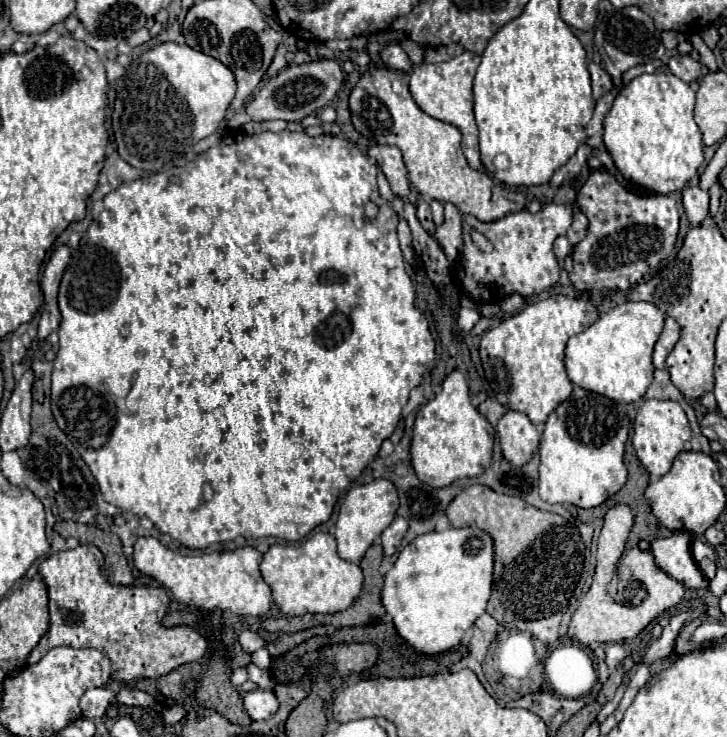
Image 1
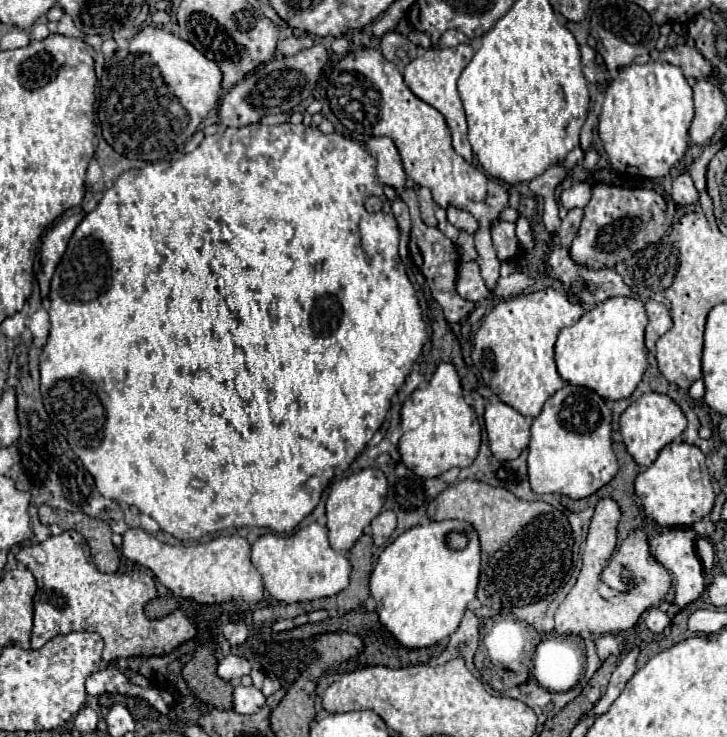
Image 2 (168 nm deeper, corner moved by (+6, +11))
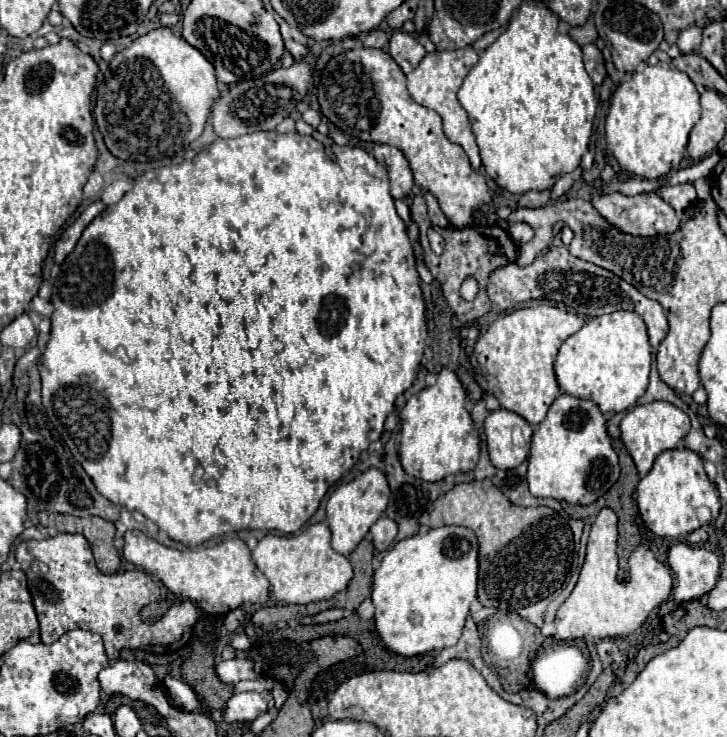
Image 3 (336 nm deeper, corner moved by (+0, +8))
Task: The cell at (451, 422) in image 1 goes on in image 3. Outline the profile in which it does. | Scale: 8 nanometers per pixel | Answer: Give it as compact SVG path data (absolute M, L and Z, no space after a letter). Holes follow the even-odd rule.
M442 369L438 381L432 387L412 395L400 411L402 441L400 441L400 463L408 475L424 481L440 481L446 475L472 471L480 455L480 437L474 429L470 413L464 409L466 391L458 381L456 373Z

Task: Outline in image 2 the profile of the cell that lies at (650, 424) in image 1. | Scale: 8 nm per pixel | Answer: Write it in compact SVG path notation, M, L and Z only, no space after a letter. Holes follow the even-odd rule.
M656 392L642 394L624 410L620 418L620 432L624 444L640 468L648 468L658 458L660 450L674 438L678 438L684 432L684 428L686 428L686 416L680 410L680 406L670 396Z

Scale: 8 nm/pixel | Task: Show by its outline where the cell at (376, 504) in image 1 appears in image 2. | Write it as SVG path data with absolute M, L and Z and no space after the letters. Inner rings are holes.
M366 468L358 474L342 478L340 482L332 484L328 500L326 500L326 518L328 518L328 532L330 532L330 546L334 550L348 552L356 540L362 536L364 528L380 514L388 492L388 482L382 470Z

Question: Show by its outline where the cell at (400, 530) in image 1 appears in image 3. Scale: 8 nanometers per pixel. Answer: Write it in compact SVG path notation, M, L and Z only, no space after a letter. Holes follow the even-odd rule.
M382 515L382 517L370 527L370 535L372 535L374 547L376 547L378 551L386 551L386 549L392 545L396 533L398 533L398 525L396 525L390 517L386 517L386 515Z

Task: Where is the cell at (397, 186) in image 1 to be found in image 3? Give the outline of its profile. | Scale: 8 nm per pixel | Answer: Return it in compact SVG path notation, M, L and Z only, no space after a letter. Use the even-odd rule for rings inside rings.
M376 145L374 157L382 167L386 167L390 175L390 195L394 199L404 199L414 185L412 171L404 153L392 145Z

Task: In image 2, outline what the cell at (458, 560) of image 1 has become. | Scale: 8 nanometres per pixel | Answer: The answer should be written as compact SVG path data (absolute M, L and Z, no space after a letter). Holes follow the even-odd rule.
M442 520L424 526L414 526L402 532L392 544L388 544L378 558L378 564L372 570L370 592L378 604L380 622L396 636L396 640L402 646L428 648L456 632L468 602L476 598L478 576L480 576L480 540L476 528L464 520ZM450 532L464 534L468 538L468 546L464 550L456 550L448 546Z

